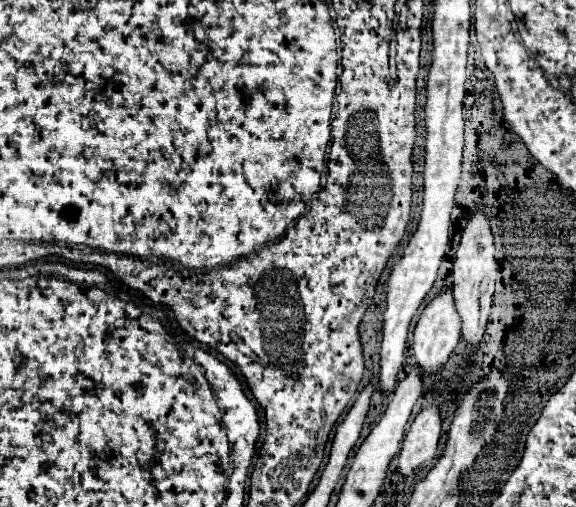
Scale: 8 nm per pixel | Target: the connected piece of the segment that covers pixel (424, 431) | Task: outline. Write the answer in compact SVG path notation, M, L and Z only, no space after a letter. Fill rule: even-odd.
M438 405L424 407L416 419L412 421L402 451L398 455L398 471L402 475L410 475L416 471L422 471L434 463L438 439L442 433L442 417Z

